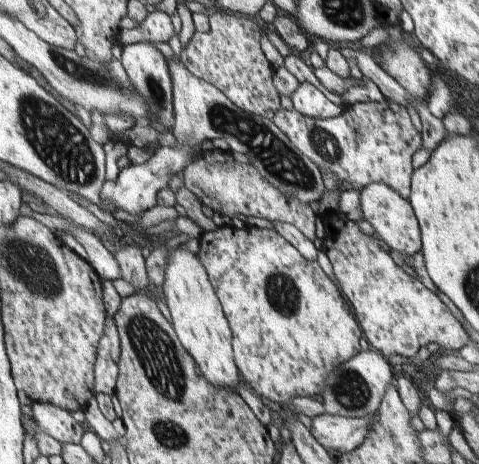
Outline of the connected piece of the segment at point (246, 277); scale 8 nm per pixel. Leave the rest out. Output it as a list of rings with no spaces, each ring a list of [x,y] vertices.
[[[233,225],[218,227],[214,231],[204,231],[199,236],[200,251],[197,253],[200,260],[204,262],[204,266],[208,270],[209,278],[216,292],[223,303],[223,310],[231,325],[231,330],[234,338],[234,359],[235,365],[239,369],[239,374],[242,382],[250,388],[257,396],[268,398],[272,402],[287,407],[291,404],[292,399],[296,397],[311,397],[316,394],[322,394],[325,382],[328,375],[332,374],[336,367],[339,367],[345,362],[348,362],[352,357],[355,357],[360,351],[360,338],[362,338],[362,329],[356,320],[351,304],[343,297],[339,288],[332,283],[332,280],[324,273],[318,261],[311,261],[304,258],[292,244],[285,238],[282,238],[274,229],[259,229],[258,227],[245,226],[237,228]]]

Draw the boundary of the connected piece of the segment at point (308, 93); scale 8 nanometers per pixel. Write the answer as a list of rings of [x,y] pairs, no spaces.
[[[308,82],[302,83],[291,96],[294,108],[305,117],[329,119],[343,113],[341,106],[331,102],[319,89]]]

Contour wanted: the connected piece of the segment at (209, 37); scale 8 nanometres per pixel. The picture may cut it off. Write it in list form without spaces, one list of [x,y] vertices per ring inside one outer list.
[[[229,11],[212,12],[209,24],[208,32],[194,32],[178,56],[181,63],[199,79],[219,87],[236,106],[248,113],[267,119],[275,117],[281,108],[280,96],[273,83],[274,69],[260,47],[262,27],[246,16]]]

